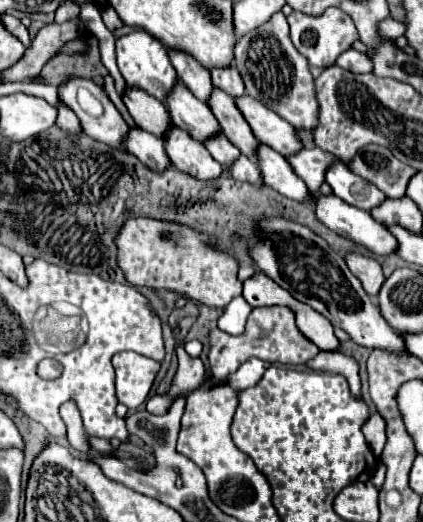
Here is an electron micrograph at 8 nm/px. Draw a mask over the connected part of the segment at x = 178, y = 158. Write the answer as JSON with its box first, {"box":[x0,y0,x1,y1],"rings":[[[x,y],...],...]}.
{"box":[162,124,222,180],"rings":[[[172,124],[170,132],[162,136],[170,162],[180,170],[198,180],[212,180],[222,174],[222,166],[206,152],[200,140],[194,140],[188,132],[182,132]]]}

